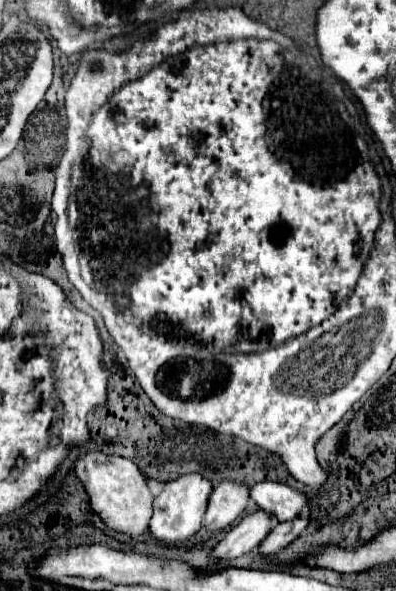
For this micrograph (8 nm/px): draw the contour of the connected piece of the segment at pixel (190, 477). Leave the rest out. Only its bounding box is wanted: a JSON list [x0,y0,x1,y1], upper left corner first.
[150,473,212,545]

